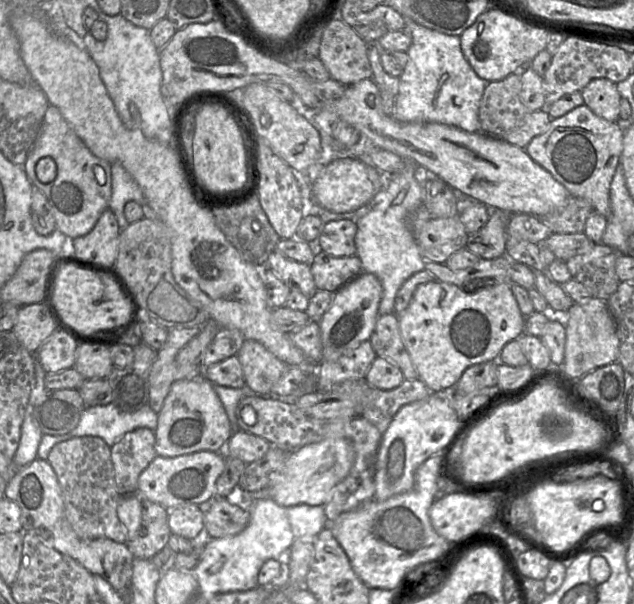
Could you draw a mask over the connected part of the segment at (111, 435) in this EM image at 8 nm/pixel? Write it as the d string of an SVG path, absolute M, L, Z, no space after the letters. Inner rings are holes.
M112 402L107 405L96 405L86 407L83 411L77 427L70 433L65 435L53 436L43 435L39 444L37 457L42 460L47 460L51 449L58 443L69 440L73 437L82 436L96 436L103 439L108 446L114 446L121 438L130 431L137 428L149 428L155 431L158 423L158 413L156 413L149 404L144 405L142 408L135 412L125 412L120 410Z

